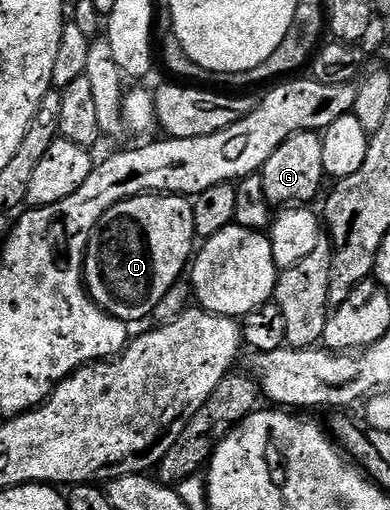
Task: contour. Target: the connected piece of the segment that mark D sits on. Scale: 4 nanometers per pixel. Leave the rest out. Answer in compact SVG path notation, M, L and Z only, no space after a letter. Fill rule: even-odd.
M144 195L117 203L101 215L95 230L91 232L91 238L87 240L87 254L83 256L83 283L87 287L87 294L99 308L118 321L134 323L142 317L150 318L157 303L161 303L161 299L165 299L167 292L184 276L192 260L195 244L197 238L193 227L193 207L188 198L178 195Z

